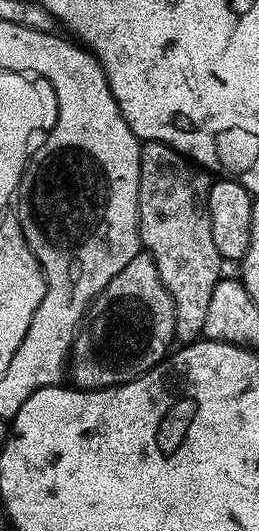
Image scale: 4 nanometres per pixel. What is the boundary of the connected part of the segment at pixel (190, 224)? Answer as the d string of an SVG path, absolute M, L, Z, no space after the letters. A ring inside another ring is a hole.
M141 144L135 145L132 154L132 190L134 193L133 205L132 205L132 218L133 224L136 227L133 246L133 253L142 262L143 271L146 276L153 278L161 282L168 294L171 297L174 306L175 322L176 322L176 333L175 339L182 344L195 343L199 339L200 332L204 328L207 304L211 297L211 289L214 287L214 283L217 281L217 275L214 275L212 268L214 269L214 261L210 250L208 249L208 243L206 242L206 218L205 218L205 206L207 204L207 195L210 191L210 184L207 184L207 175L200 171L193 163L189 161L181 160L177 157L171 156L168 152L163 152L158 146L153 144Z

